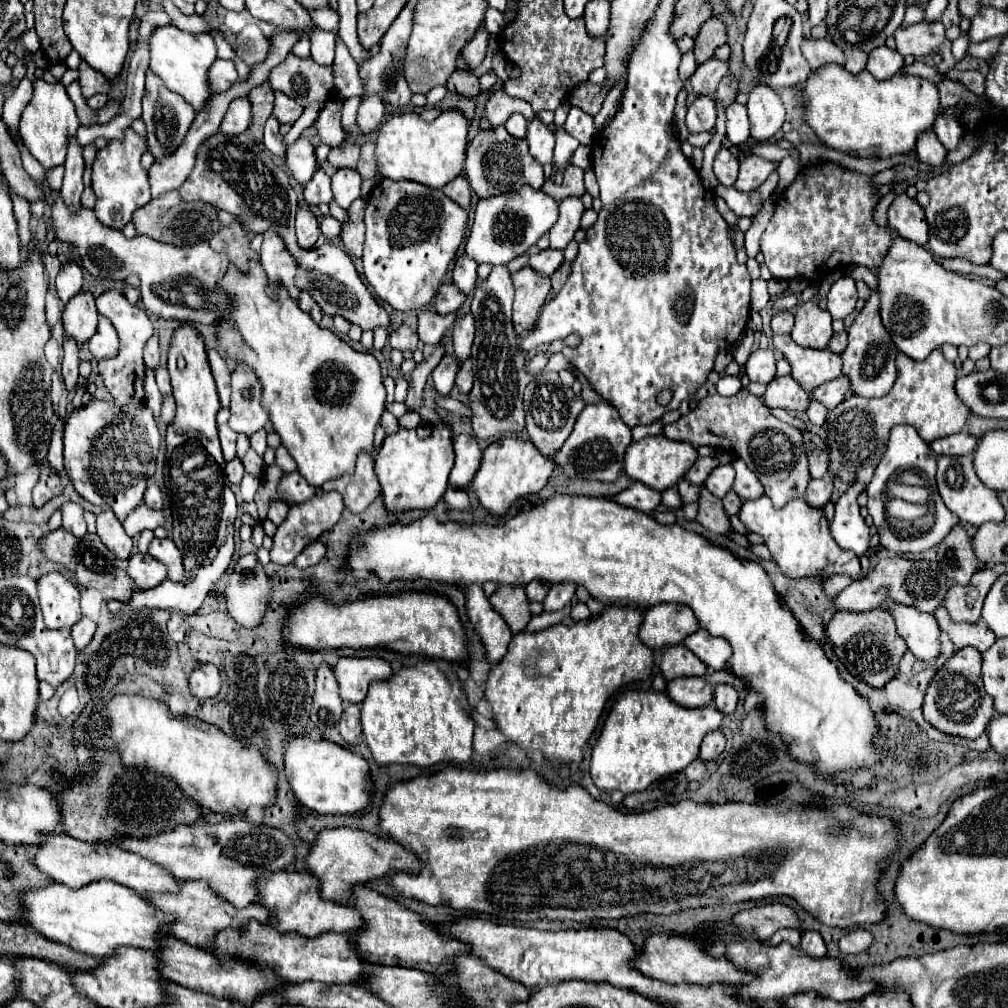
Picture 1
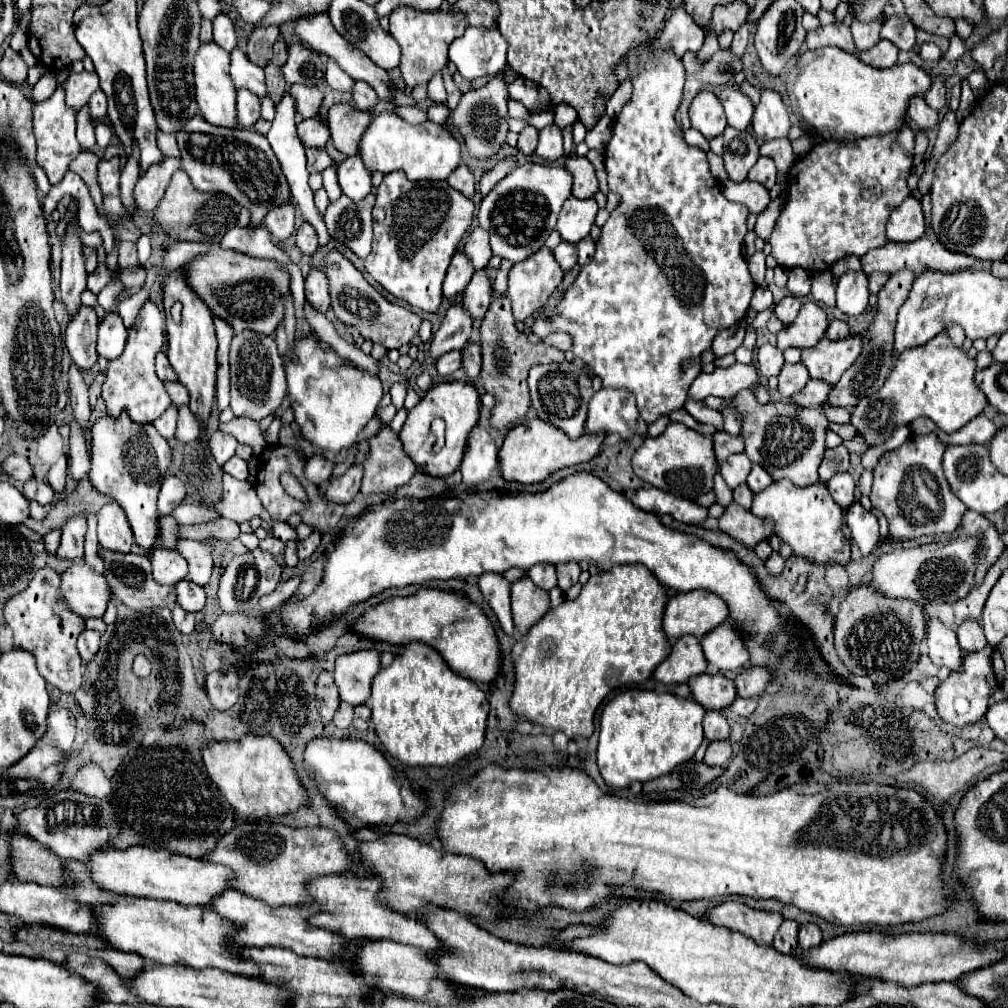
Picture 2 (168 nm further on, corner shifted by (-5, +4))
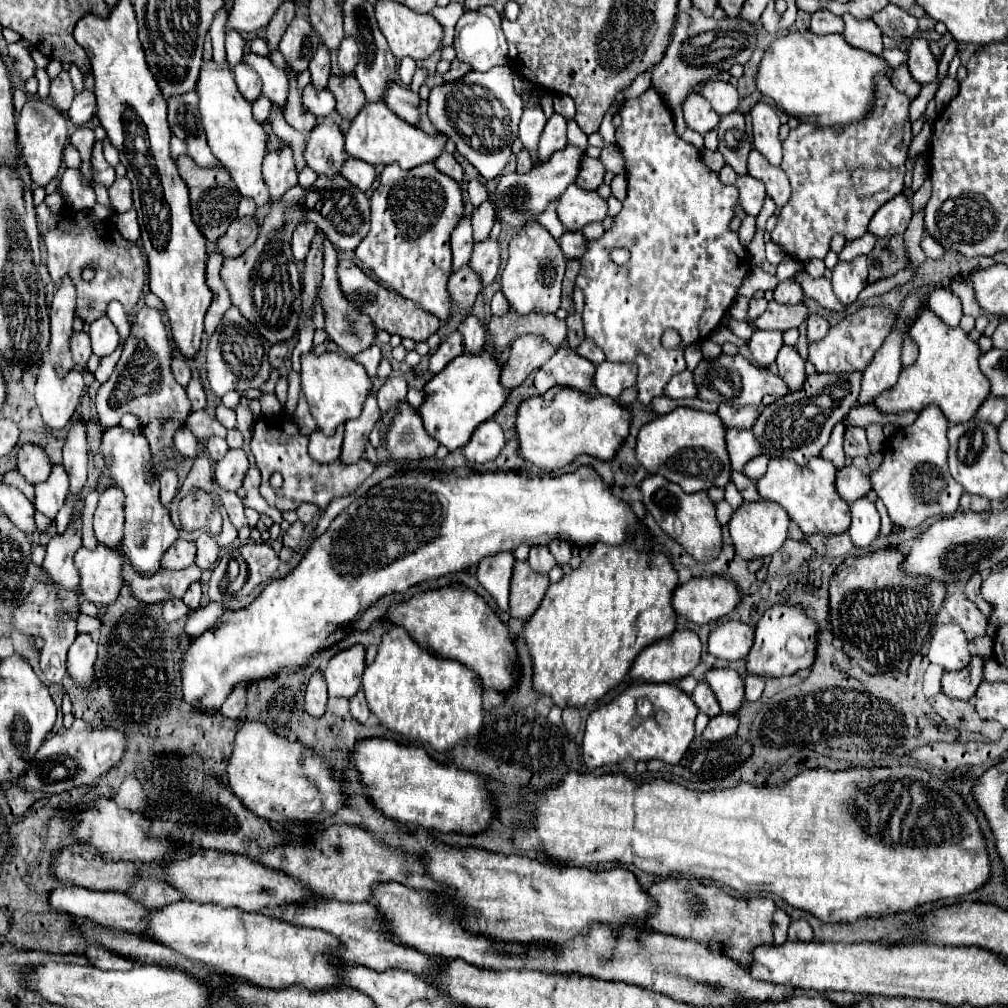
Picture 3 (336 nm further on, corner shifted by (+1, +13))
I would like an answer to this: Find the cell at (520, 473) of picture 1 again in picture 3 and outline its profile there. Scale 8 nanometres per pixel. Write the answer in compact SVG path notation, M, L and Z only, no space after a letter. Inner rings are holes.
M550 389L550 393L530 397L520 405L516 421L520 455L542 469L560 469L578 455L612 461L628 437L630 423L628 407L610 397L586 397L586 393L574 393L574 389Z

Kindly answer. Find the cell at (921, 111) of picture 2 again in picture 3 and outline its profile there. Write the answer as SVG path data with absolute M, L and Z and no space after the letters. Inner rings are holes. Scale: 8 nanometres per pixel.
M902 63L900 67L896 67L896 69L892 69L892 73L890 73L890 83L898 89L898 91L904 91L910 99L914 99L918 93L920 93L920 85L918 85L918 81L914 81L912 77L910 77L910 71L908 71L908 67Z

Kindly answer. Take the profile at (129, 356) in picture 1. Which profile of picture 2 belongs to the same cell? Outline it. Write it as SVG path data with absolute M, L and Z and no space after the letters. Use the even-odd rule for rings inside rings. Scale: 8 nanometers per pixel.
M146 300L134 326L128 330L128 344L120 358L112 360L106 370L106 380L102 386L102 396L108 406L110 416L118 416L124 408L134 422L154 422L170 406L170 396L164 390L164 382L154 372L154 356L166 342L166 322L164 312Z

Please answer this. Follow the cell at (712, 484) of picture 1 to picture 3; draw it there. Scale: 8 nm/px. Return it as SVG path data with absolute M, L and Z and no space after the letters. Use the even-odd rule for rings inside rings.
M728 429L726 443L734 471L742 471L750 459L762 455L762 447L758 445L752 429Z

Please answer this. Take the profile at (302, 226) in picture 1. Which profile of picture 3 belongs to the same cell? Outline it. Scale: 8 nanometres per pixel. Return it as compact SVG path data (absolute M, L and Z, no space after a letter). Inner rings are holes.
M306 221L306 223L300 223L296 229L294 229L294 237L292 237L292 251L294 251L294 257L296 261L304 261L306 259L306 253L310 249L310 243L314 239L314 233L316 233L316 225Z

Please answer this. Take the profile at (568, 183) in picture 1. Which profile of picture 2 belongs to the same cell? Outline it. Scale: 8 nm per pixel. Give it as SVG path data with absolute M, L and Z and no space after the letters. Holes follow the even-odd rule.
M568 156L562 164L574 178L572 196L576 198L592 198L598 192L598 180L594 174L594 166L580 156Z

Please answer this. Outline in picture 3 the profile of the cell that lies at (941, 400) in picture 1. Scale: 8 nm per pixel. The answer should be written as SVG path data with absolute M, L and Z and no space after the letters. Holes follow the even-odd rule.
M924 309L918 315L918 321L914 321L914 325L910 327L910 337L918 343L918 359L910 367L902 369L900 379L894 387L876 397L876 405L886 413L920 413L928 405L938 405L952 425L970 421L990 395L990 381L978 367L978 341L964 333L960 327L948 327L930 309Z

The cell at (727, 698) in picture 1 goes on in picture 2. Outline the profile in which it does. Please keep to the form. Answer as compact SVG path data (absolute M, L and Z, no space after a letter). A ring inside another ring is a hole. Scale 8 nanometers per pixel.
M764 668L746 670L734 680L736 694L740 698L758 698L764 692L768 682L770 682L770 674Z

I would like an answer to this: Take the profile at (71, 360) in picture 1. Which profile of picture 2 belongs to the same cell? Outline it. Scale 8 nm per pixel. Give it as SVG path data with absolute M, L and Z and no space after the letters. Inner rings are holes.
M70 364L70 370L68 370L68 394L70 394L70 406L74 410L74 418L78 418L78 422L82 424L82 430L86 430L88 418L90 418L88 388L76 364Z

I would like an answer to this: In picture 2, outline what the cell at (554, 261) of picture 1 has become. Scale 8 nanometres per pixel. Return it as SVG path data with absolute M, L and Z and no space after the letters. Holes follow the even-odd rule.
M560 242L552 252L554 252L554 258L556 258L556 262L560 264L560 268L562 268L562 270L570 270L570 268L576 264L578 254L576 254L574 244Z

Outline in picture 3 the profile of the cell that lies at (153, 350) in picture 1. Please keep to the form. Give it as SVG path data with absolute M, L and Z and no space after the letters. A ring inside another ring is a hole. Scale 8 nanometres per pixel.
M178 355L172 359L172 371L174 371L174 377L178 379L180 385L188 385L190 379L192 379L192 365L184 359L180 359Z

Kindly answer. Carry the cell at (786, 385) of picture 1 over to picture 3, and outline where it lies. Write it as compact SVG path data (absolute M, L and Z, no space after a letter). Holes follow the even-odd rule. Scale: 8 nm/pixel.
M784 345L778 353L778 359L776 359L776 365L778 365L778 375L782 377L782 381L786 383L786 387L790 391L798 391L802 389L804 385L804 361L802 357L798 355L798 351L794 347L788 347Z

